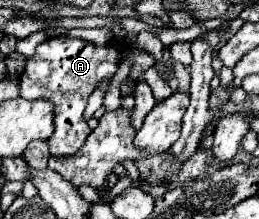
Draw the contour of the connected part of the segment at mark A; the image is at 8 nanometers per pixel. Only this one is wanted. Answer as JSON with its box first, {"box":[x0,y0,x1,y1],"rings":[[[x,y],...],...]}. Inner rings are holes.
{"box":[19,36,124,156],"rings":[[[59,36],[53,40],[45,40],[37,46],[37,52],[25,60],[25,68],[21,74],[21,90],[19,96],[25,100],[49,100],[55,110],[53,118],[53,136],[49,138],[51,156],[73,156],[91,134],[91,128],[83,120],[83,110],[87,106],[87,98],[95,88],[103,82],[111,82],[117,72],[117,58],[123,60],[124,44],[111,42],[107,46],[97,46],[87,40]]]}

